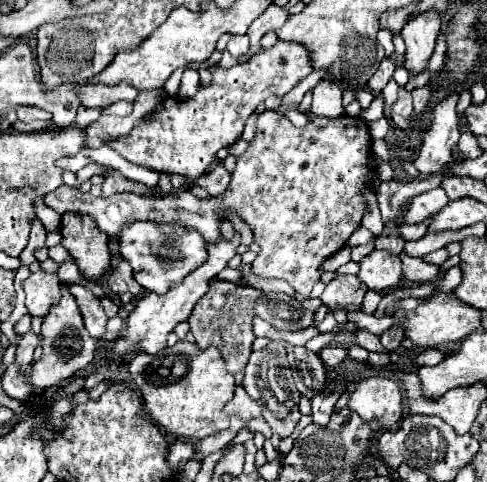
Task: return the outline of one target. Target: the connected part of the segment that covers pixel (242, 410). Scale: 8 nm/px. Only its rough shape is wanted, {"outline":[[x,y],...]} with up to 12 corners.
{"outline":[[242,386],[226,406],[228,416],[244,422],[262,417],[261,406]]}

